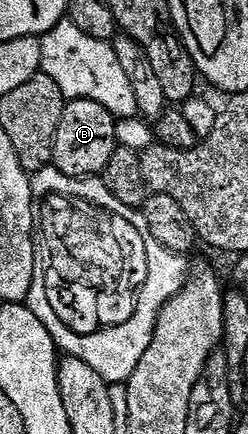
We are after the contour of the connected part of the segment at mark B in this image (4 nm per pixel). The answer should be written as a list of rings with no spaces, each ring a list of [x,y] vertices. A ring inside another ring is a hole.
[[[68,100],[62,110],[62,122],[58,122],[58,134],[54,138],[52,164],[68,176],[99,177],[106,170],[106,162],[118,147],[116,142],[117,117],[89,100]]]

